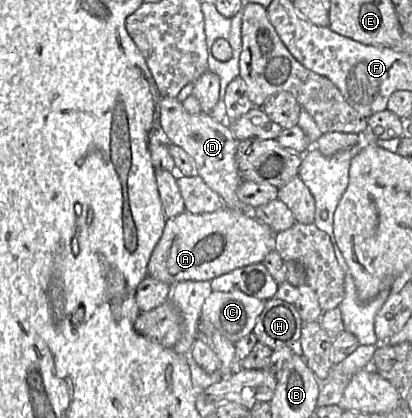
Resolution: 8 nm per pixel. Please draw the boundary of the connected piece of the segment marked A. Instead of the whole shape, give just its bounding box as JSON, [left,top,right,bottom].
[147,207,276,284]

